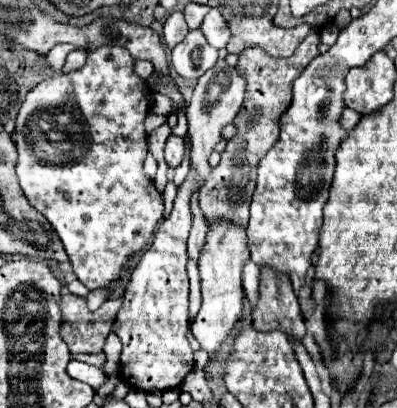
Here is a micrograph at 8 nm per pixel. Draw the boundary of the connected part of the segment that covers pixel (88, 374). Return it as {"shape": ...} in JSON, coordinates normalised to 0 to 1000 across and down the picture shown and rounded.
{"shape":[[[179,885],[169,909],[174,909],[179,924],[224,939],[234,953],[249,953],[254,944],[270,939],[270,919],[254,904],[234,900],[234,895],[219,895],[219,890],[204,890],[204,885]]]}

